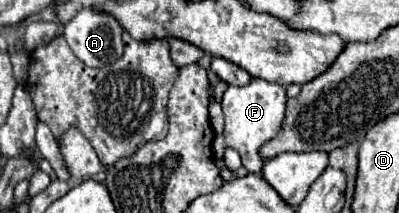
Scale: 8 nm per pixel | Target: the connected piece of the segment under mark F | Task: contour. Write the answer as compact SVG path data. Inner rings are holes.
M252 79L248 85L230 85L222 97L222 109L224 109L224 137L226 145L236 149L242 157L242 165L256 175L262 175L264 159L260 157L260 147L274 139L280 133L284 113L286 113L286 89L276 83L268 83L264 79Z

